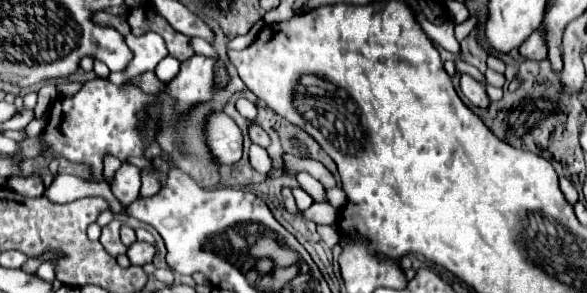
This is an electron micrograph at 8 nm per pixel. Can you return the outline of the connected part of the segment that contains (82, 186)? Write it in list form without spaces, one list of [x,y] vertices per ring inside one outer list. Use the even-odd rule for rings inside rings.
[[[56,175],[52,185],[44,189],[42,193],[48,201],[64,205],[82,197],[92,197],[92,195],[102,195],[112,201],[112,211],[120,213],[122,205],[116,201],[116,197],[110,191],[110,185],[106,181],[86,181],[76,175]]]

